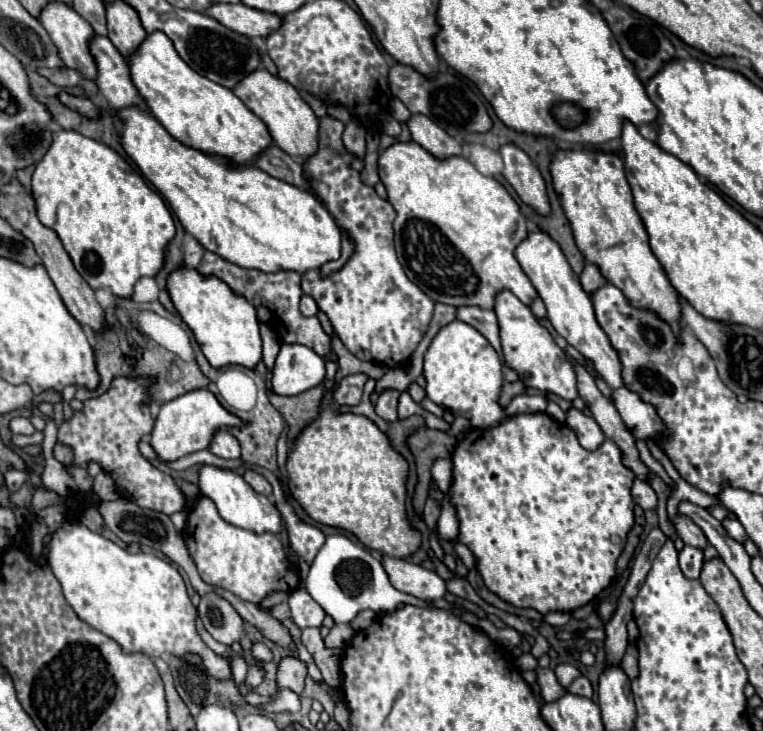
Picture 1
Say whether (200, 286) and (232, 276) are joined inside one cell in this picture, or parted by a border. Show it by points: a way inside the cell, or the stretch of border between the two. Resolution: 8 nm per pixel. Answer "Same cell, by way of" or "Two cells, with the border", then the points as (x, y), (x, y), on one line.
Two cells, with the border (197, 269), (203, 276), (216, 276), (219, 280), (225, 282), (235, 294), (248, 300), (249, 304), (252, 304), (255, 309)

